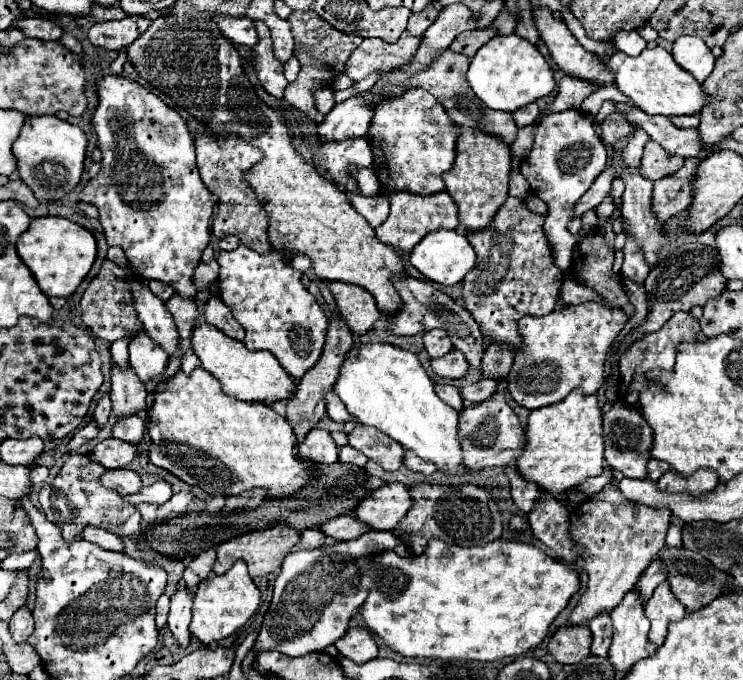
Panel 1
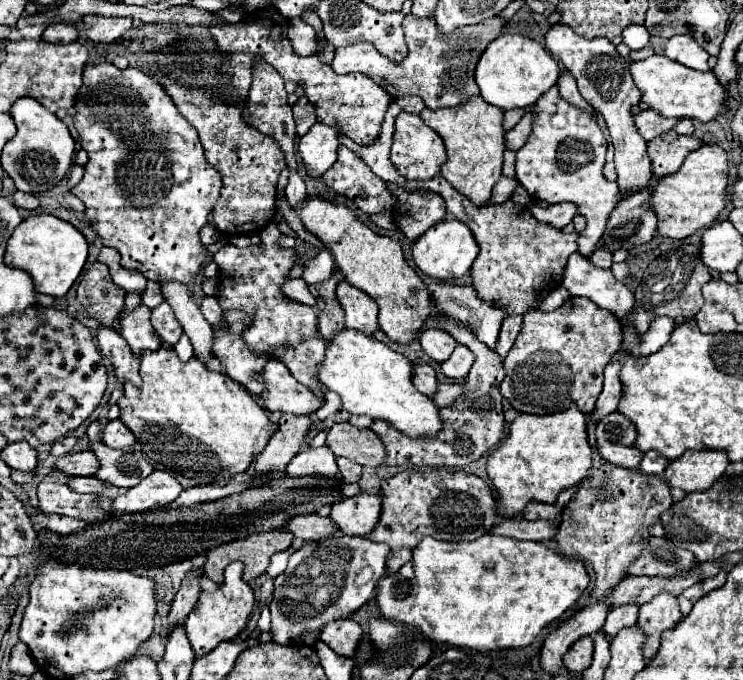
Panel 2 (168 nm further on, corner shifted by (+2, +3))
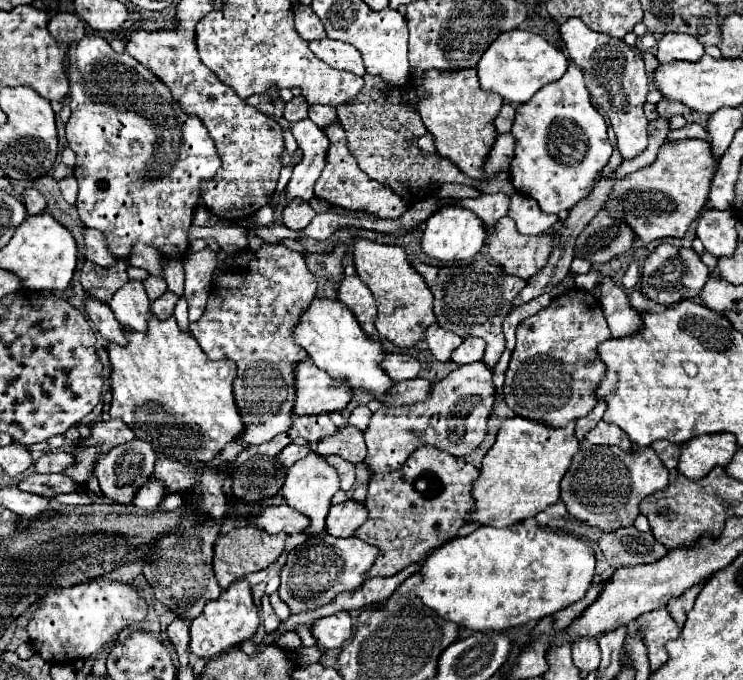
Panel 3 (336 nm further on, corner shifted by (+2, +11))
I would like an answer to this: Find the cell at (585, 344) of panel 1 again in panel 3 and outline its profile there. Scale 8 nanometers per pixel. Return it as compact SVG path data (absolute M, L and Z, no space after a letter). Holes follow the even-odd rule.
M572 287L552 299L552 303L532 317L526 317L516 329L516 347L506 371L506 403L526 419L558 427L588 415L594 405L594 389L606 375L606 365L598 357L598 345L610 339L600 301L586 289Z

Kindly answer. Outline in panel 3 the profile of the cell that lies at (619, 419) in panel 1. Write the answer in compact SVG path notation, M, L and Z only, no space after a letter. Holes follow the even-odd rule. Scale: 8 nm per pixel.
M598 421L598 425L586 435L586 441L592 443L592 445L616 445L624 451L632 449L632 443L630 439L624 435L622 429L618 429L614 423L608 423L608 421Z

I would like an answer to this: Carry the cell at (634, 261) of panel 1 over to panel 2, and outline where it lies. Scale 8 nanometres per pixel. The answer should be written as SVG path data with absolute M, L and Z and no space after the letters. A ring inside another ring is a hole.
M558 87L548 89L532 113L532 131L526 145L516 153L516 179L536 199L548 203L568 201L578 207L578 213L587 221L577 240L578 252L587 257L606 229L610 209L618 203L618 185L602 175L608 141L596 117L562 99Z

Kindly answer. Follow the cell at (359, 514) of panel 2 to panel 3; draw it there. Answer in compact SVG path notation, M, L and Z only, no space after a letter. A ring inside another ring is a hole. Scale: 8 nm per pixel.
M354 499L332 505L326 517L326 531L334 537L350 537L366 521L366 505Z

